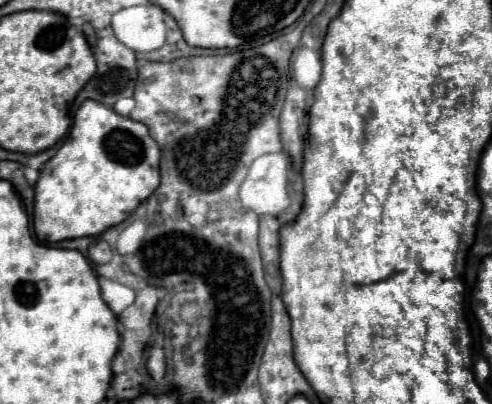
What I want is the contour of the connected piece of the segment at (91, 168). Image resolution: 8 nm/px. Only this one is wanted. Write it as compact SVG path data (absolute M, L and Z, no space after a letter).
M83 101L83 105L75 111L69 137L45 163L39 181L35 183L33 229L37 239L43 243L57 243L63 239L97 237L109 227L125 221L137 205L159 187L159 155L159 147L145 125L131 117L117 115L111 107L97 101Z

